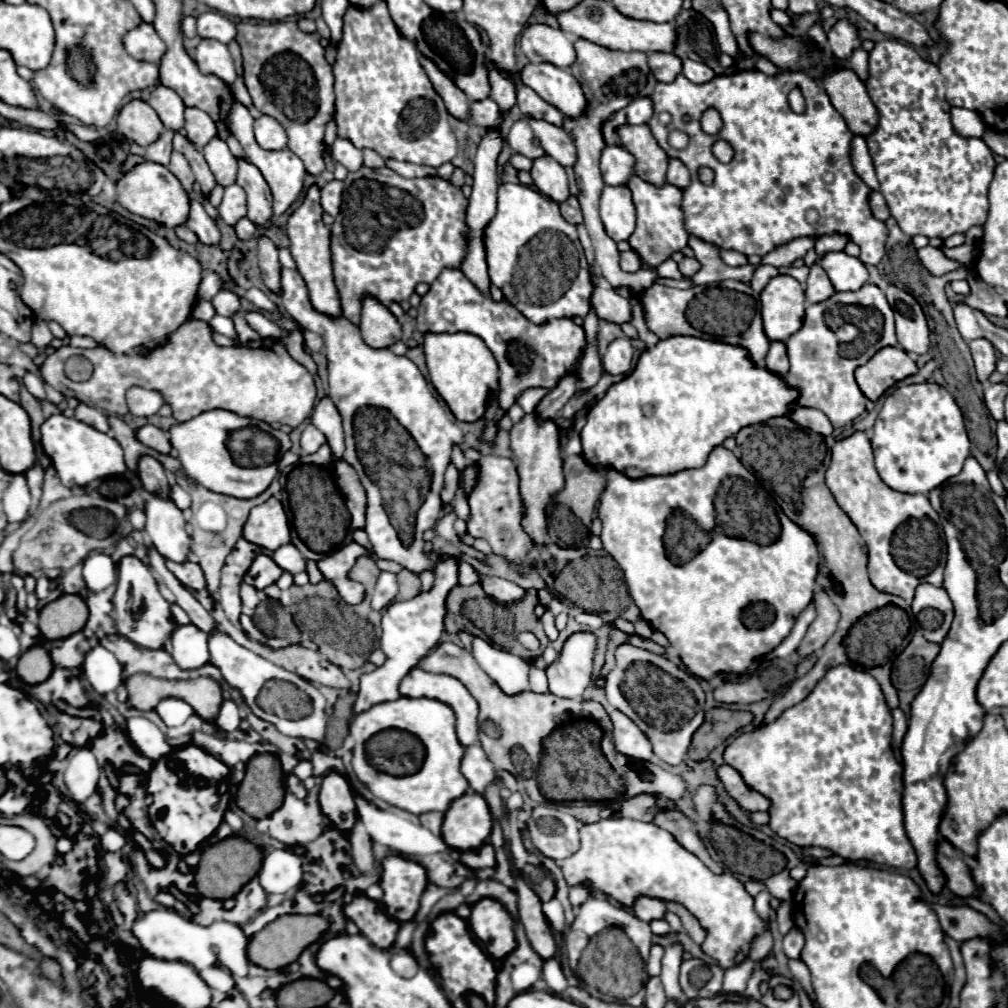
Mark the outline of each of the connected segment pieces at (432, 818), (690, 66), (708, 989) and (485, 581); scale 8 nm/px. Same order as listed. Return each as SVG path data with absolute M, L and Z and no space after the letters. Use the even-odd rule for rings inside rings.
M429 811L429 813L419 815L419 819L421 819L421 825L423 825L423 827L427 827L429 831L433 831L435 835L439 835L439 833L441 833L443 813L439 813L439 811Z
M685 59L683 61L683 75L693 81L693 83L707 83L709 79L715 77L713 69L707 67L705 63L697 63L697 61L691 61L691 59Z
M687 959L681 963L679 985L687 999L713 997L721 993L723 969L715 963L705 963L701 959Z
M479 575L479 583L481 583L483 591L499 603L511 603L511 601L517 601L525 595L525 589L521 589L519 585L515 585L511 581L505 581L501 577Z

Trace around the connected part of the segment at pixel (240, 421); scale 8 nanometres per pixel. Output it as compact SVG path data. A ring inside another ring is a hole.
M213 409L213 411L203 411L201 415L183 421L183 423L175 423L169 429L169 439L171 445L179 455L179 461L185 469L185 473L195 479L197 483L201 483L203 487L215 491L215 493L225 493L225 495L233 495L239 499L251 499L257 497L261 491L265 491L265 487L269 487L269 483L273 481L277 467L275 464L265 465L262 467L244 468L233 463L225 441L229 437L231 431L235 431L244 427L249 427L250 418L239 417L233 415L231 411L223 411L223 409Z

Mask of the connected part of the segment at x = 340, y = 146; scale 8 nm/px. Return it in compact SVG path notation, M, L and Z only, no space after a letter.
M337 139L331 147L331 155L349 171L357 171L359 167L363 167L363 153L357 147L353 147L353 143L349 143L347 139Z

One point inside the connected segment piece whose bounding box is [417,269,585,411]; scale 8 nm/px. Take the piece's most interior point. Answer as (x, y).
(528, 355)

